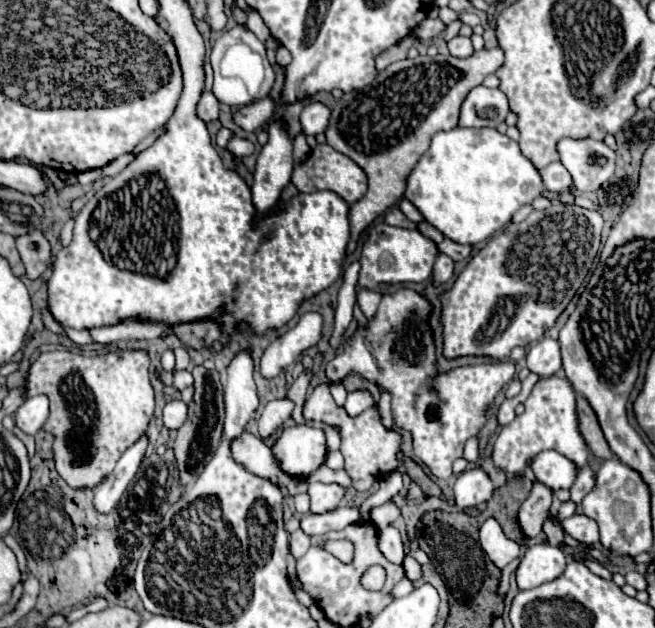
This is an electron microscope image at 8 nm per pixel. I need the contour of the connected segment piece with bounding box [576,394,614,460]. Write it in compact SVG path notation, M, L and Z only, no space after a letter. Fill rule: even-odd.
M576 396L576 412L578 412L578 420L580 420L580 434L584 436L584 442L588 444L590 452L596 456L596 458L614 458L614 454L610 452L608 448L608 442L600 430L600 424L596 420L596 414L594 410L590 408L588 400L584 396Z

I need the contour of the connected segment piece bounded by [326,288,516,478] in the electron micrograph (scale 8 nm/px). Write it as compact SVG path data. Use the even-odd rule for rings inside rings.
M400 288L394 294L384 294L376 318L346 340L344 352L328 362L326 376L332 382L342 382L342 378L354 370L390 390L396 426L412 432L414 452L436 478L450 478L454 460L462 458L466 440L476 436L484 426L484 410L492 406L500 388L516 376L516 368L512 362L464 366L432 380L436 350L426 324L428 312L430 304L414 290ZM430 386L436 386L436 392L432 392Z

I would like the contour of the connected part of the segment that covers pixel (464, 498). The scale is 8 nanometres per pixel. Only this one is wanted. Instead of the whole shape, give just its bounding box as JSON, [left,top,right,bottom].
[454,466,494,508]

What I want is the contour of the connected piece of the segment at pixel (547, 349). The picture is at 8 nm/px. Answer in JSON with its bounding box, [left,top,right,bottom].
[526,338,562,378]

